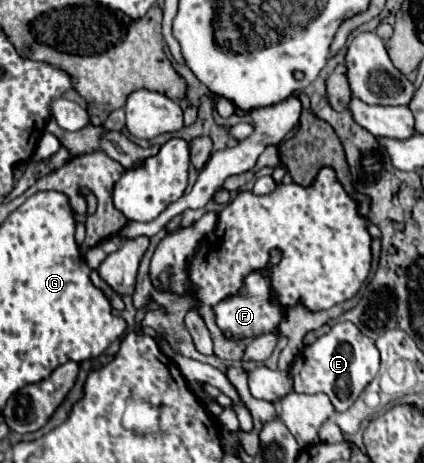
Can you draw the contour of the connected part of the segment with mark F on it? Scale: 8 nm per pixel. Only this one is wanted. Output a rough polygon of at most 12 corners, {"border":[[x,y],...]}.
{"border":[[252,270],[212,306],[234,340],[278,334],[284,308],[270,276]]}

